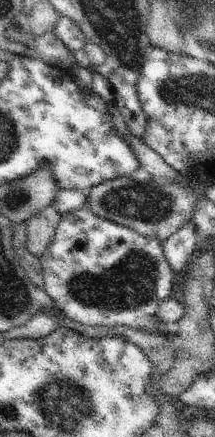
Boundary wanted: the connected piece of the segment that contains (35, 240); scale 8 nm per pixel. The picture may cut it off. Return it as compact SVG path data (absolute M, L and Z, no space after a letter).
M50 204L36 212L28 221L26 229L27 250L40 257L48 244L54 239L61 215Z

